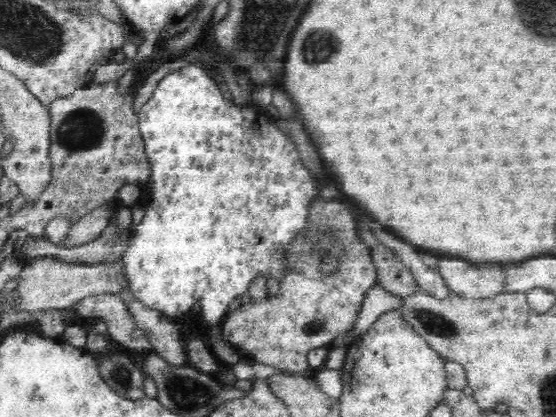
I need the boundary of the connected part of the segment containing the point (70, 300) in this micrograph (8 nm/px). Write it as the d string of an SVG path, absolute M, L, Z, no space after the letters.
M55 258L27 261L20 272L16 294L20 303L16 310L35 312L47 308L67 308L82 298L101 293L120 294L121 286L129 286L123 261L83 264L68 263Z

